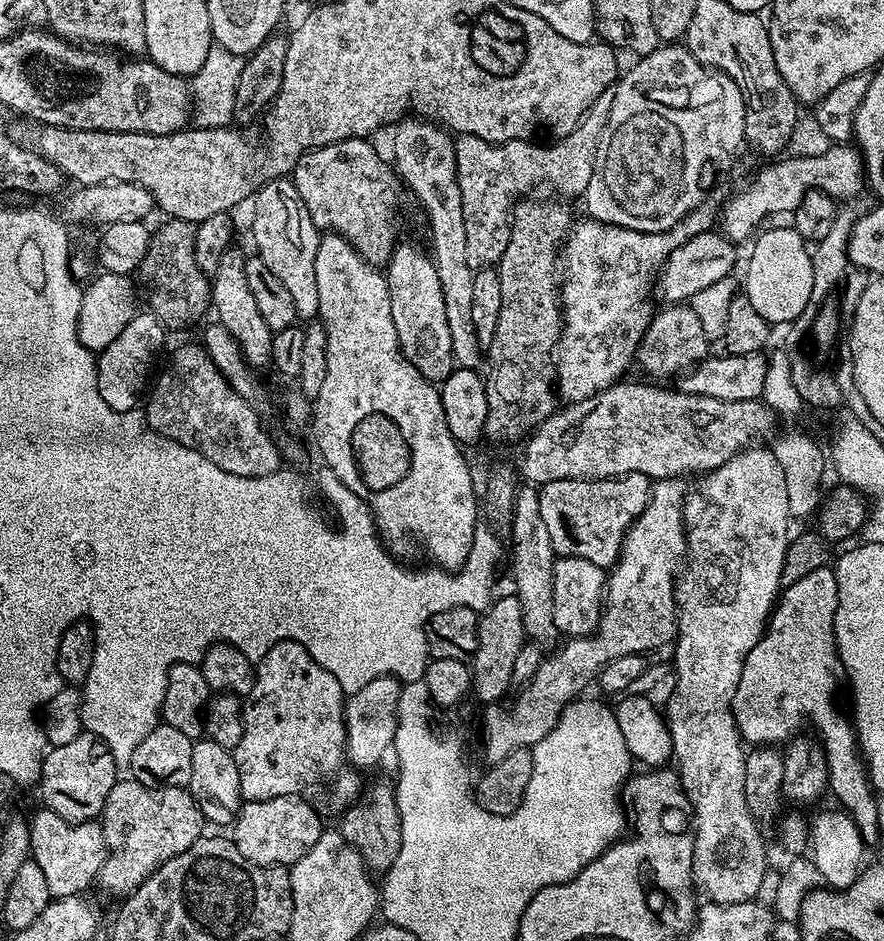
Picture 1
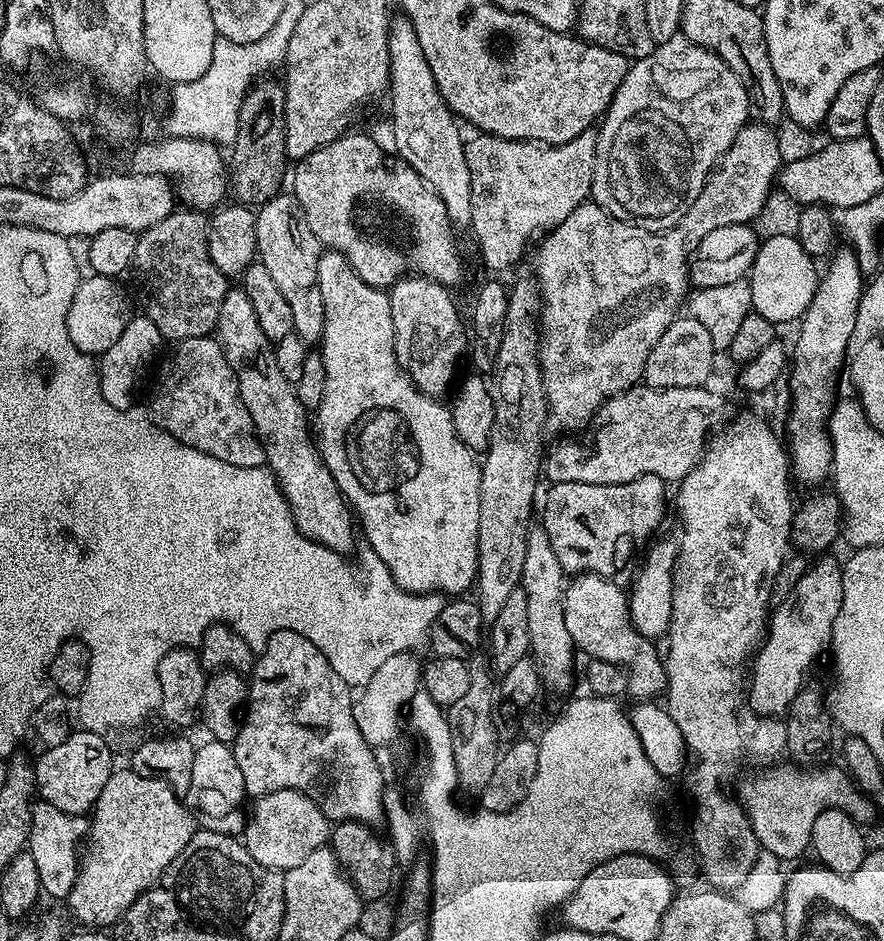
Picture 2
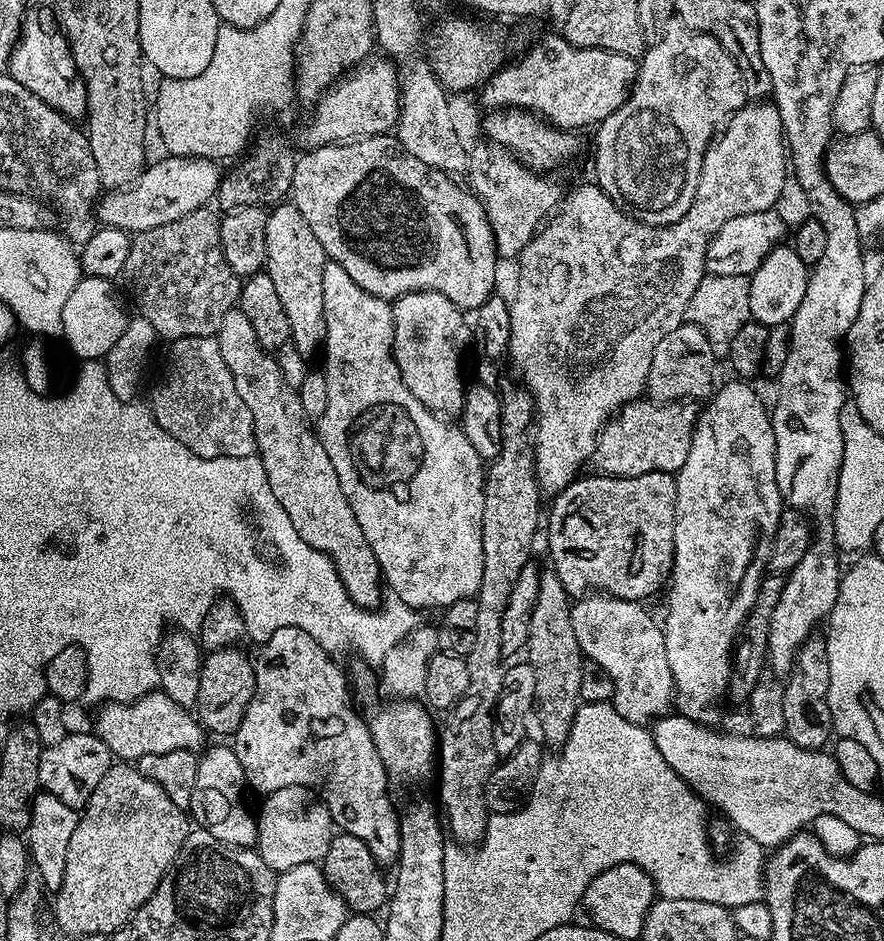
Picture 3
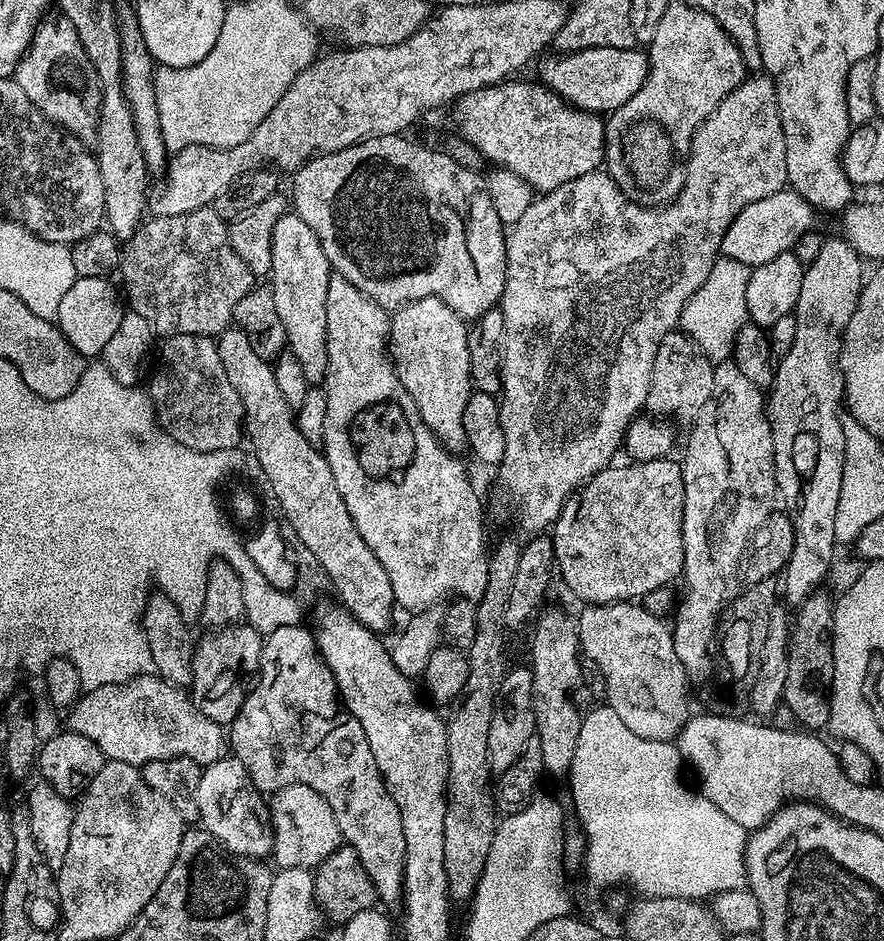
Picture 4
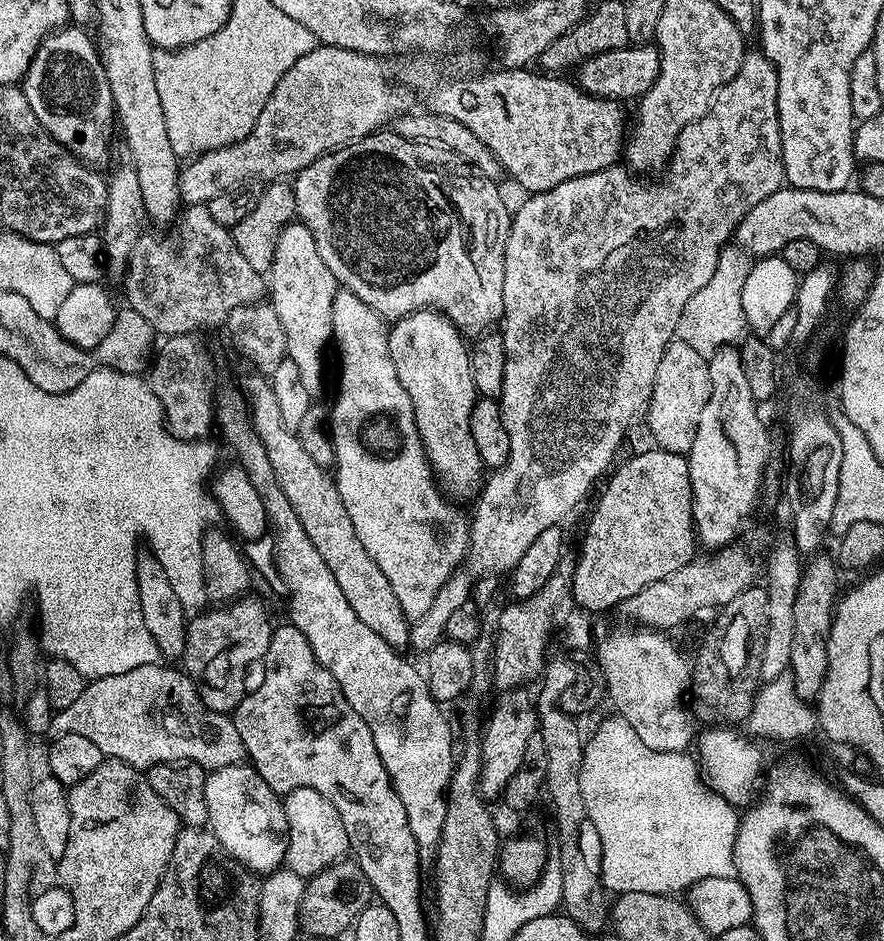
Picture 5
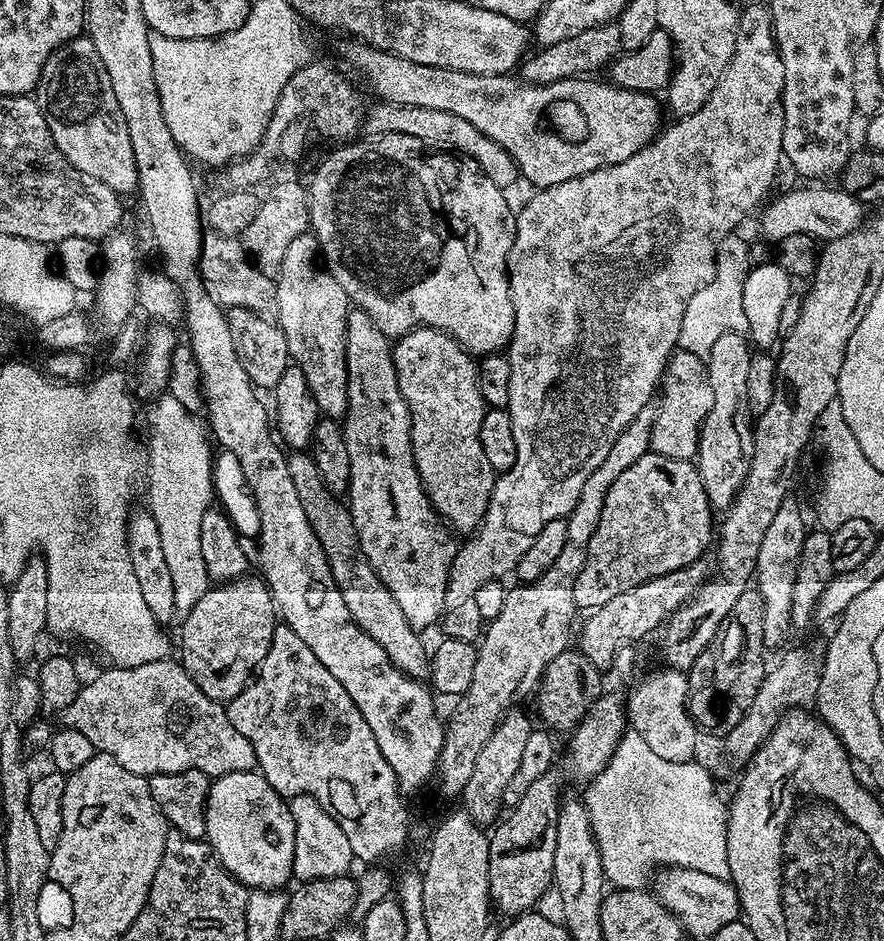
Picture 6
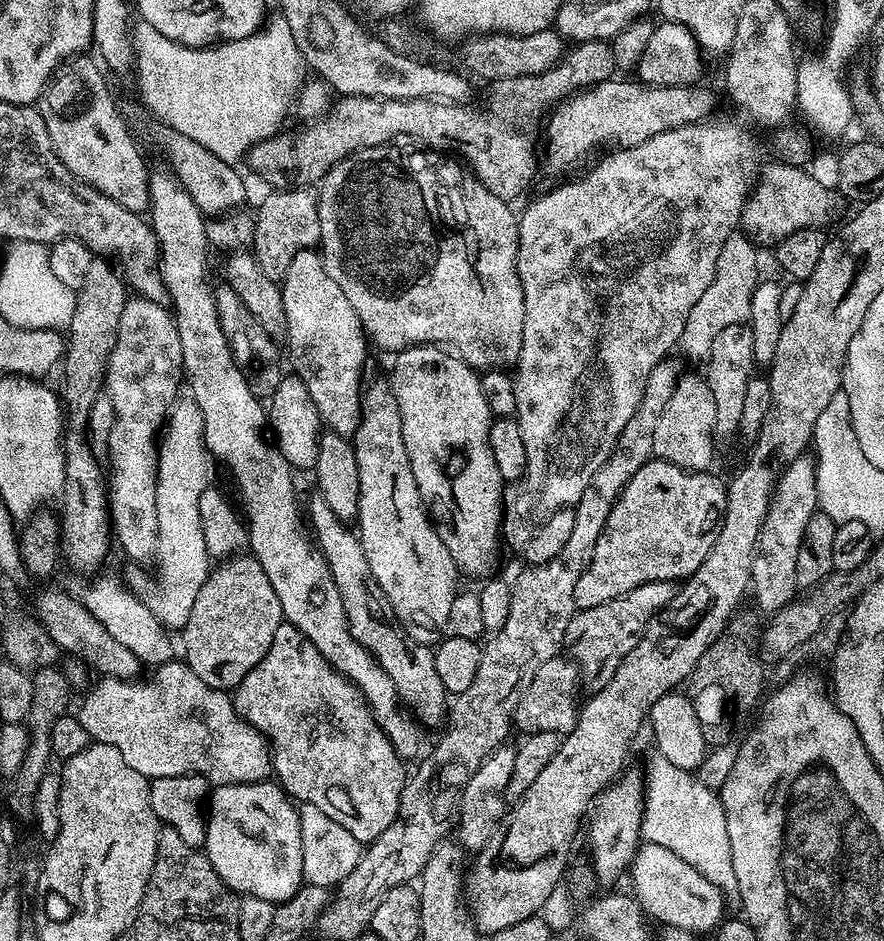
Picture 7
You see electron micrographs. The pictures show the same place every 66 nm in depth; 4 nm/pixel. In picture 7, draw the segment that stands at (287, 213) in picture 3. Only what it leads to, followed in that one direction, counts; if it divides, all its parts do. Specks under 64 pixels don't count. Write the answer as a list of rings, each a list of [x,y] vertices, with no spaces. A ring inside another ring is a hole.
[[[316,248],[294,254],[282,281],[282,301],[286,308],[286,344],[292,359],[291,371],[306,382],[306,390],[310,390],[310,398],[314,398],[314,406],[318,406],[323,427],[351,437],[360,419],[360,371],[364,368],[370,341],[358,314],[354,314],[354,306],[350,306],[338,282],[330,278]]]

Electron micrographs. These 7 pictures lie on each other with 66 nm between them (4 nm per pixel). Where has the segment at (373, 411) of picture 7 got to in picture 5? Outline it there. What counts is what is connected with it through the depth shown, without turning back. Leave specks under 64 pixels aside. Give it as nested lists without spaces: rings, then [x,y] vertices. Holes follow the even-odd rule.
[[[337,291],[334,298],[334,310],[332,311],[332,338],[334,341],[334,352],[340,355],[340,385],[336,388],[336,401],[330,404],[330,431],[333,448],[336,451],[334,465],[334,479],[336,489],[342,498],[342,506],[346,506],[346,514],[350,514],[350,522],[354,526],[354,534],[358,534],[358,542],[366,546],[366,554],[378,562],[378,570],[386,574],[386,582],[390,582],[390,590],[394,590],[394,598],[398,598],[398,606],[402,606],[404,615],[409,621],[422,618],[426,610],[430,610],[430,602],[434,602],[434,594],[442,590],[442,582],[446,582],[452,576],[452,571],[461,567],[465,556],[468,555],[468,526],[469,517],[464,516],[463,507],[457,506],[441,489],[434,479],[432,465],[428,462],[428,455],[424,452],[422,438],[418,434],[418,426],[414,418],[414,406],[410,402],[410,394],[402,390],[402,382],[398,382],[398,374],[394,370],[394,362],[390,359],[390,342],[388,341],[389,325],[384,317],[380,316],[358,294],[353,292]]]

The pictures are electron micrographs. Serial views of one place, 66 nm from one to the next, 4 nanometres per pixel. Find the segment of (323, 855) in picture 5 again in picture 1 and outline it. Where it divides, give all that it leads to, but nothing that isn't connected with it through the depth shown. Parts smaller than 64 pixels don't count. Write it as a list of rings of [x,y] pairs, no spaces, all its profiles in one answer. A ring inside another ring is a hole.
[[[279,796],[269,800],[249,800],[241,803],[231,825],[230,839],[238,854],[255,864],[291,866],[318,842],[322,831],[321,813],[299,796]]]

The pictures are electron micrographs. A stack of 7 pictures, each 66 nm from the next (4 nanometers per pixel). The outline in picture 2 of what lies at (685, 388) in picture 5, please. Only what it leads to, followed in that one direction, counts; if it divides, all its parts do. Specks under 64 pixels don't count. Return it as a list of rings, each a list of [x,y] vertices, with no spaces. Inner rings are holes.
[[[689,314],[677,315],[670,322],[668,329],[658,338],[658,342],[650,350],[650,356],[646,358],[643,383],[649,388],[703,388],[709,383],[712,376],[712,363],[718,357],[718,351],[711,341],[709,331]]]

